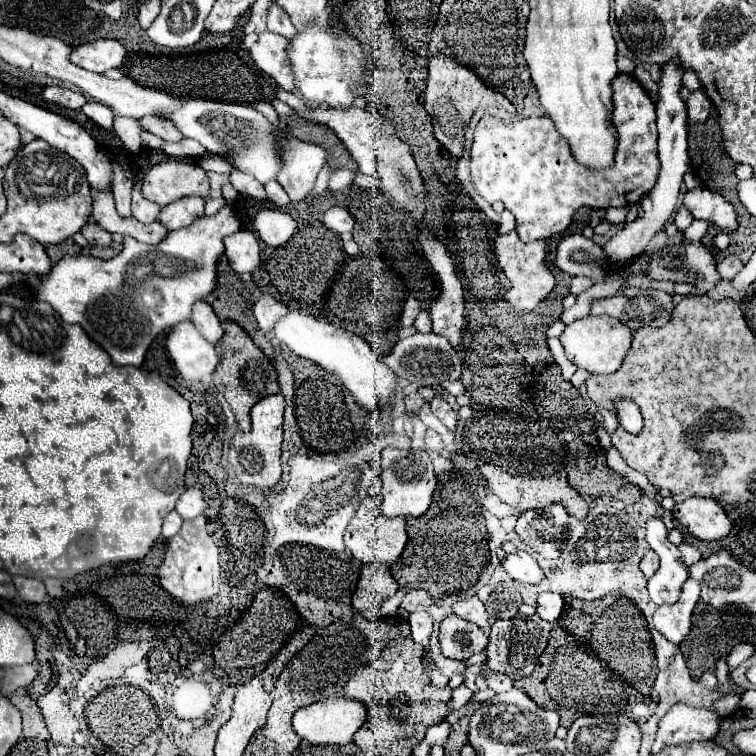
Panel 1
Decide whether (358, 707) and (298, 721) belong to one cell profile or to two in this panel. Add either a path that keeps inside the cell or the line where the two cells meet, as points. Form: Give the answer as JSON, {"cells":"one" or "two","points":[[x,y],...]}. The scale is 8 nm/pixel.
{"cells":"one","points":[[328,719]]}

